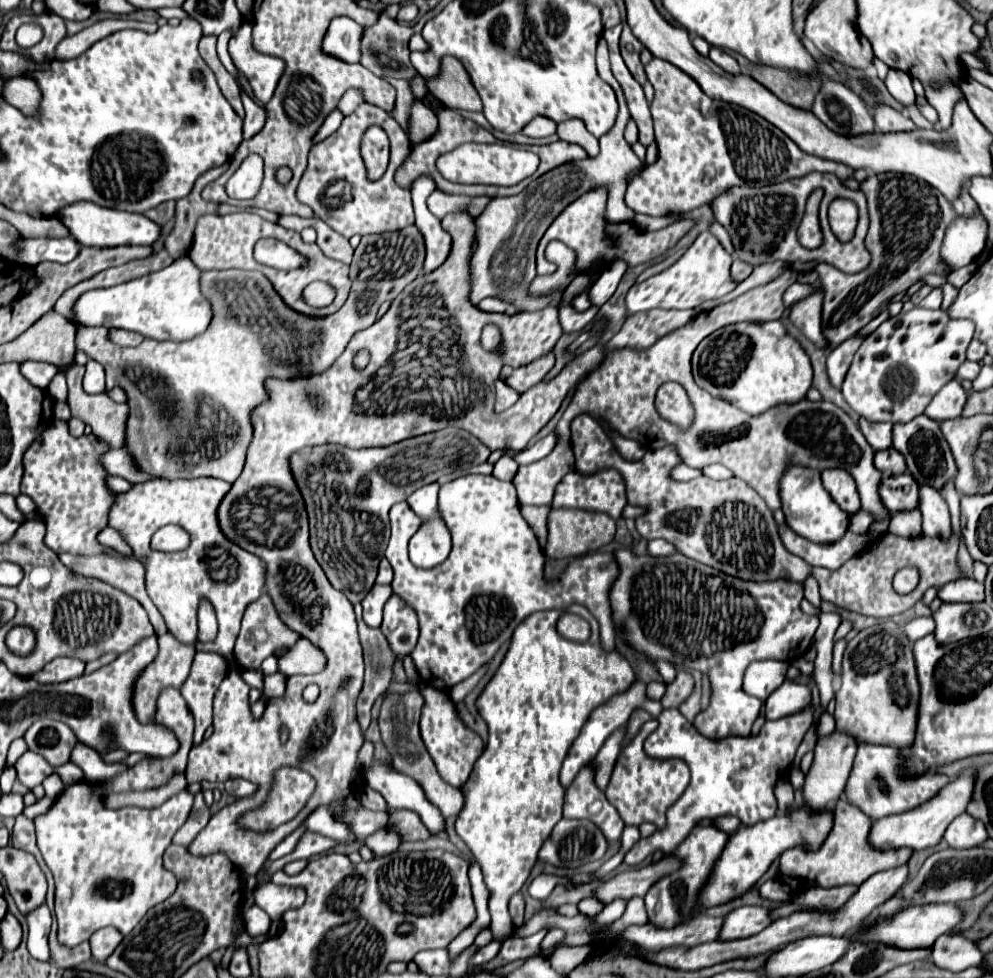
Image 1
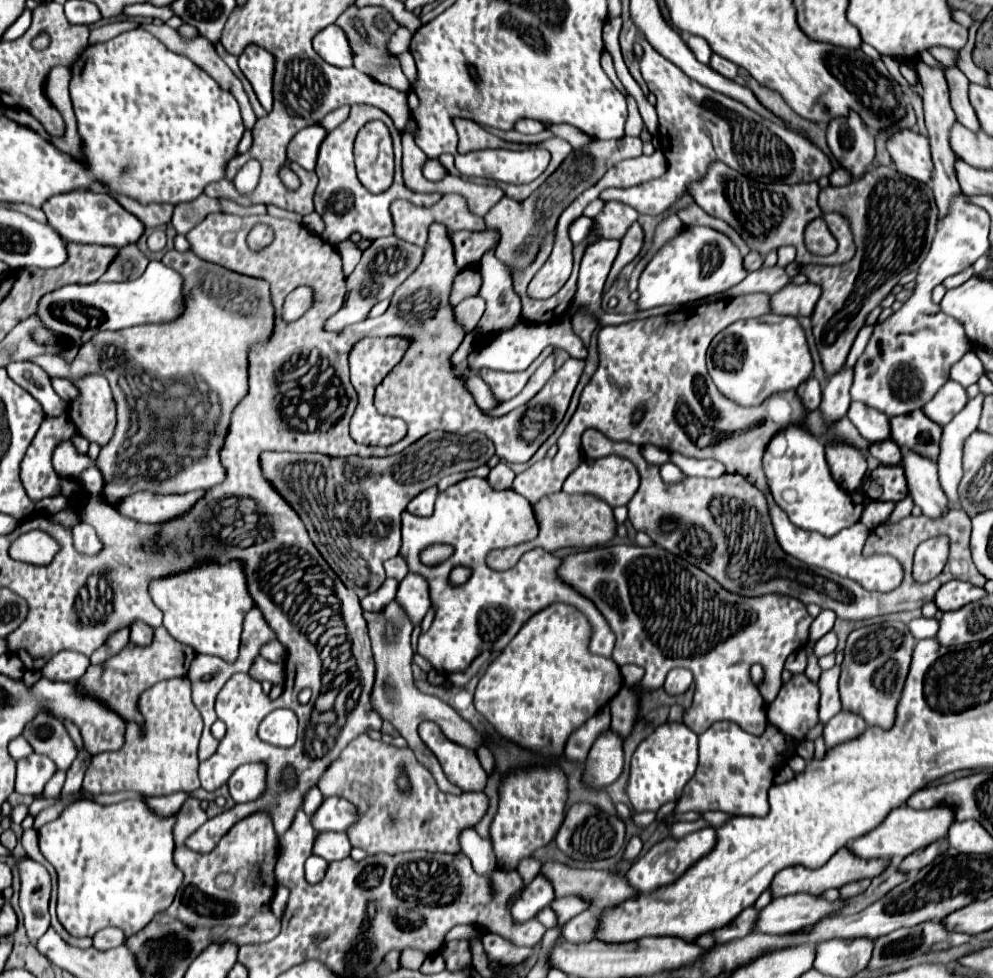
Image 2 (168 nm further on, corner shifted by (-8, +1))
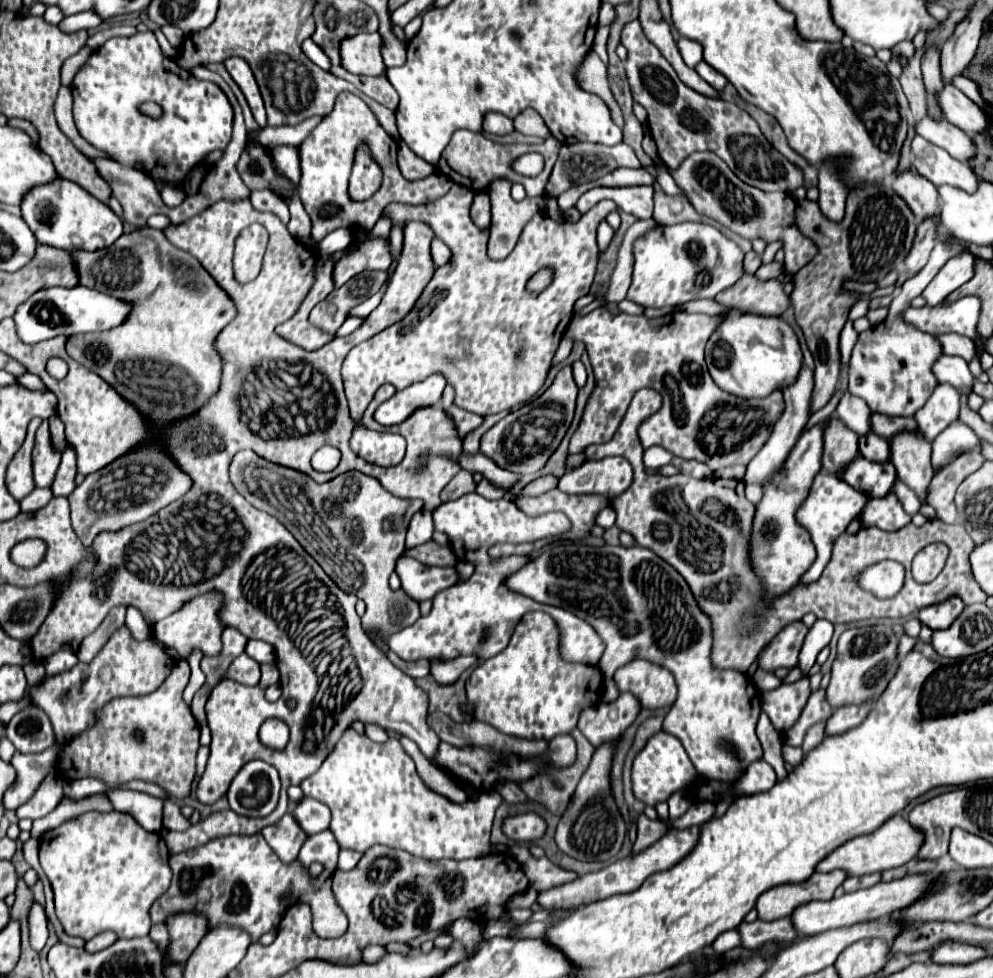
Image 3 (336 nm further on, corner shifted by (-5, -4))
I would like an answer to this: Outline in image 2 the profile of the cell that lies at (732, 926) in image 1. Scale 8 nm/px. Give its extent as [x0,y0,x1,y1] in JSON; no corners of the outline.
[751,893,843,935]

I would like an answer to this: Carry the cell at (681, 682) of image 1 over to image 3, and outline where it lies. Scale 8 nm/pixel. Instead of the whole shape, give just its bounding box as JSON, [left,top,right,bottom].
[614,660,676,708]

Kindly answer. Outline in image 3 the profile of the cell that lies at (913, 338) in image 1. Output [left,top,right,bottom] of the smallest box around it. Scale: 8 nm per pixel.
[848,242,966,418]

